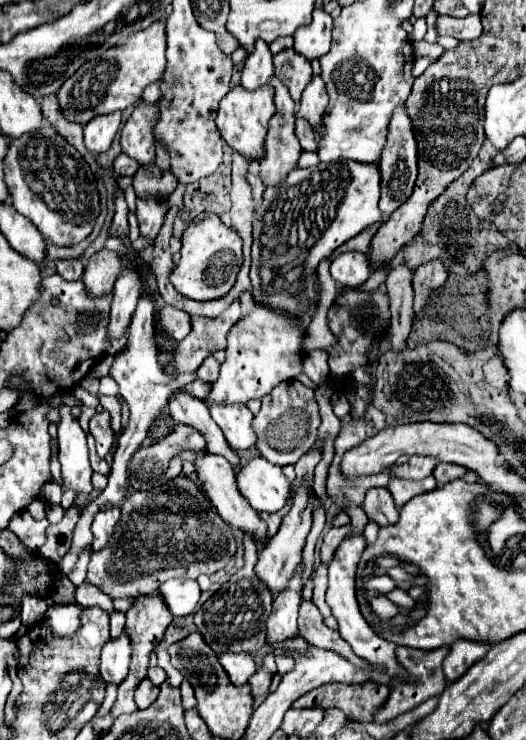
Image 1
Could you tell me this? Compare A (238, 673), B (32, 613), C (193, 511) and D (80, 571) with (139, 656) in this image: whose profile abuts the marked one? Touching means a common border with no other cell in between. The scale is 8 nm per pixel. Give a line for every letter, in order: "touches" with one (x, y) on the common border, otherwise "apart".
A: apart
B: apart
C: touches (145, 595)
D: apart

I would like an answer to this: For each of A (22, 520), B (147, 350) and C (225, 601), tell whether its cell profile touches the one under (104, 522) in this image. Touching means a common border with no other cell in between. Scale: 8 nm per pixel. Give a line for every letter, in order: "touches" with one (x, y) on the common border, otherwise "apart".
A: apart
B: touches (90, 528)
C: apart

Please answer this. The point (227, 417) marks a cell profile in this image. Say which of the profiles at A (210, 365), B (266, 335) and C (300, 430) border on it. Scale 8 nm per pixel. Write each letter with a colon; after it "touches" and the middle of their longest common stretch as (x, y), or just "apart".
A: apart
B: touches (227, 404)
C: touches (254, 431)

